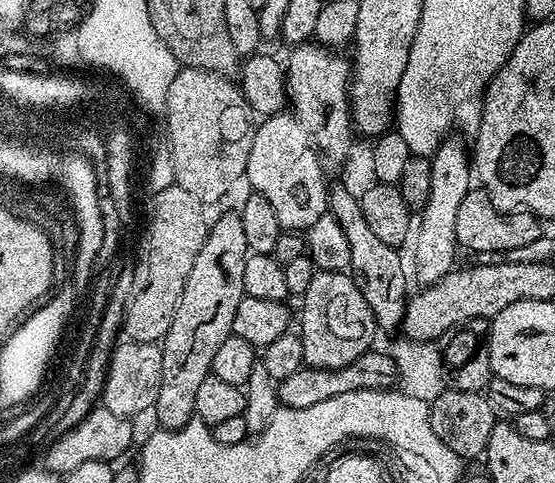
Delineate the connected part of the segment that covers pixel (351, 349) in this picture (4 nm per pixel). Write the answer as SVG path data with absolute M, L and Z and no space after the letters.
M317 270L310 289L302 296L300 328L305 367L318 369L342 369L358 357L362 357L372 346L372 334L377 334L376 319L372 316L362 289L352 280L348 271Z

